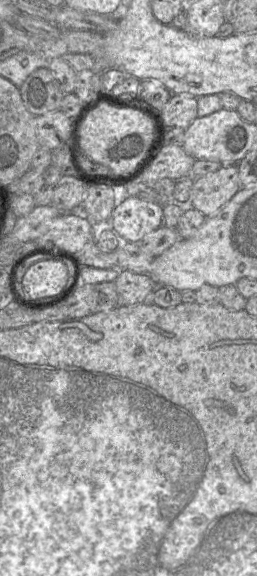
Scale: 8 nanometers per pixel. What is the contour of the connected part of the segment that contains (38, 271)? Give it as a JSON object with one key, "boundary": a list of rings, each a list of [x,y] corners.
{"boundary":[[[43,260],[25,271],[22,284],[31,297],[51,298],[65,294],[72,279],[73,270],[69,264]]]}

